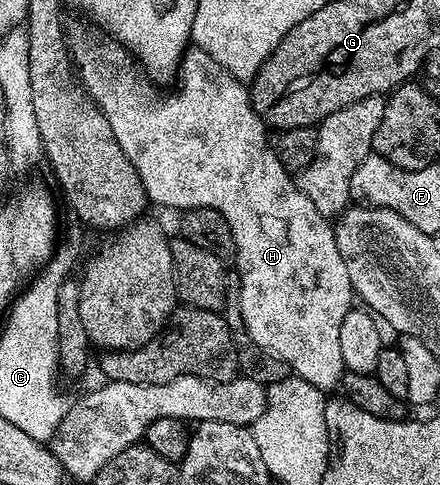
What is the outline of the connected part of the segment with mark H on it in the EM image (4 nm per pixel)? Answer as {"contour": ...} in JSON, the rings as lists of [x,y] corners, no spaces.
{"contour":[[[69,24],[66,29],[66,40],[75,72],[78,74],[78,80],[84,92],[104,112],[104,118],[108,120],[108,126],[114,131],[114,139],[118,139],[118,147],[122,147],[122,151],[126,151],[126,159],[130,159],[130,163],[134,163],[134,171],[138,171],[138,179],[142,179],[142,187],[146,187],[149,202],[153,206],[165,205],[168,209],[180,209],[179,211],[187,211],[197,207],[217,209],[226,219],[226,223],[230,223],[230,231],[234,235],[234,243],[236,244],[234,265],[235,268],[240,268],[240,274],[238,274],[240,306],[242,307],[244,333],[247,340],[253,341],[258,347],[262,347],[262,351],[285,361],[291,372],[302,378],[306,383],[318,387],[321,391],[332,391],[328,389],[334,388],[335,385],[337,388],[343,382],[346,372],[342,359],[339,328],[347,313],[354,308],[354,294],[350,283],[350,275],[346,271],[346,263],[342,263],[342,251],[338,251],[333,222],[322,216],[318,207],[314,207],[314,203],[310,203],[310,199],[306,199],[306,195],[294,180],[293,174],[285,169],[281,163],[280,154],[276,152],[273,142],[271,140],[268,142],[269,126],[265,125],[264,120],[254,111],[249,86],[238,80],[234,75],[230,75],[230,71],[223,69],[209,53],[192,47],[185,53],[184,59],[180,63],[178,74],[180,86],[173,93],[156,93],[157,86],[152,78],[144,72],[140,62],[128,52],[127,47],[116,40],[115,37],[105,33],[103,29],[93,27],[91,24],[88,25]]]}

